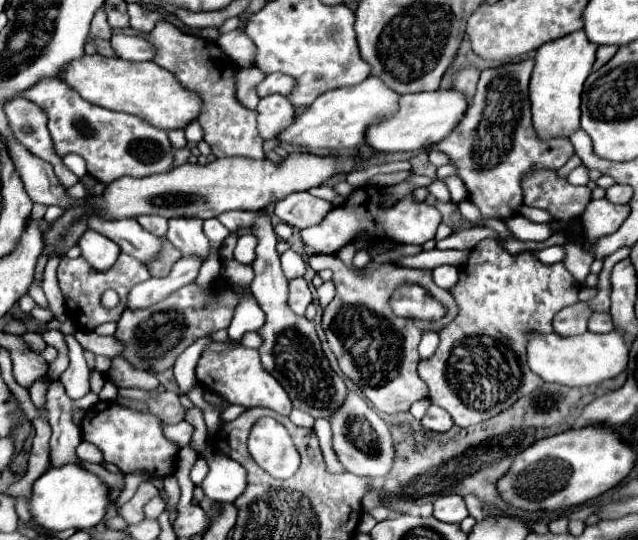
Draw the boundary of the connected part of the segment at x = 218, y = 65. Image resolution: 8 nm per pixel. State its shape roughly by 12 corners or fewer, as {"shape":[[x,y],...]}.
{"shape":[[157,22],[155,64],[203,100],[217,158],[263,158],[257,112],[233,98],[235,64]]}

